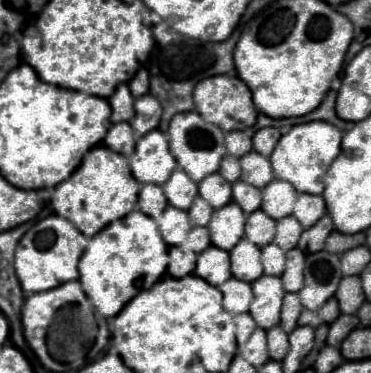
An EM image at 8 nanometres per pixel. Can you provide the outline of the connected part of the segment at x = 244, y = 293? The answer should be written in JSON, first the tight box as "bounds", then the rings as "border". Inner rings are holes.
{"bounds":[219,277,253,315],"border":[[[231,277],[223,285],[219,285],[219,289],[223,293],[223,307],[231,315],[239,315],[239,313],[249,311],[249,305],[251,305],[251,299],[253,299],[251,283]]]}

